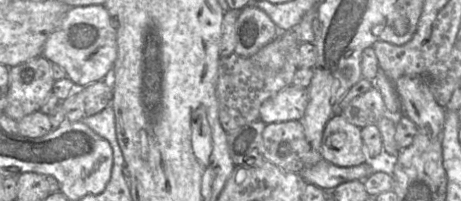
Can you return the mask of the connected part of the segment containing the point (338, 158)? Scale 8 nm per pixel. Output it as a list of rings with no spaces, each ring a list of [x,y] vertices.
[[[335,113],[326,124],[322,141],[322,159],[338,166],[353,167],[366,163],[367,155],[361,138],[361,129]]]

